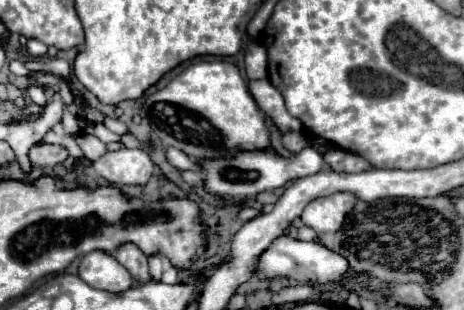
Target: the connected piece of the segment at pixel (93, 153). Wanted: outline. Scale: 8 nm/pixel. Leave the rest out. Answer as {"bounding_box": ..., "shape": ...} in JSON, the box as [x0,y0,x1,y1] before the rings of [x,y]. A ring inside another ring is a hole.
{"bounding_box":[76,134,107,161],"shape":[[[81,134],[76,140],[83,154],[87,154],[86,157],[90,161],[98,159],[107,152],[106,145],[95,136]]]}

